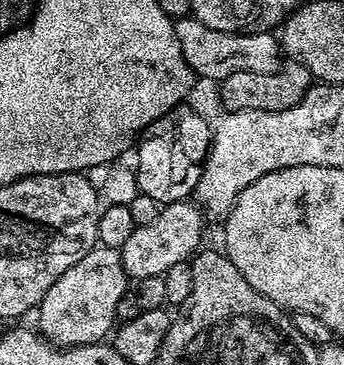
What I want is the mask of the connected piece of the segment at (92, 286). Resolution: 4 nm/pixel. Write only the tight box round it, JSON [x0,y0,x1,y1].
[37,246,128,348]

